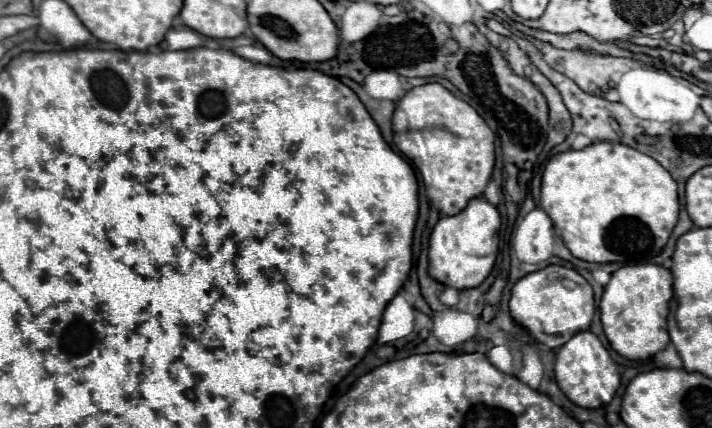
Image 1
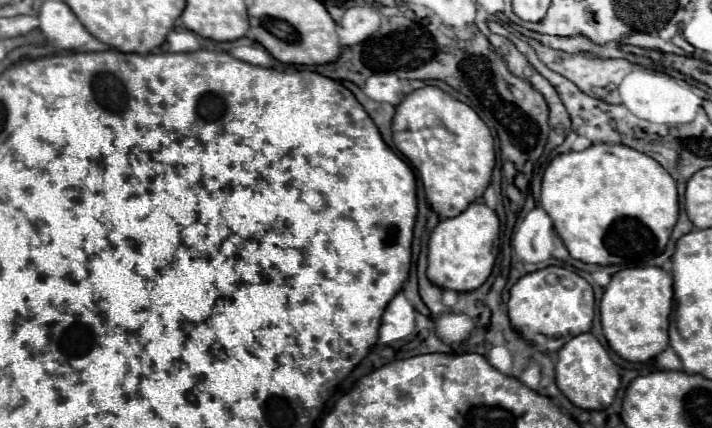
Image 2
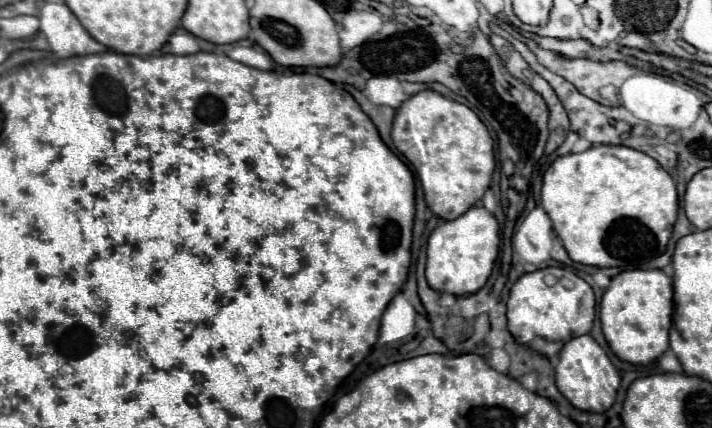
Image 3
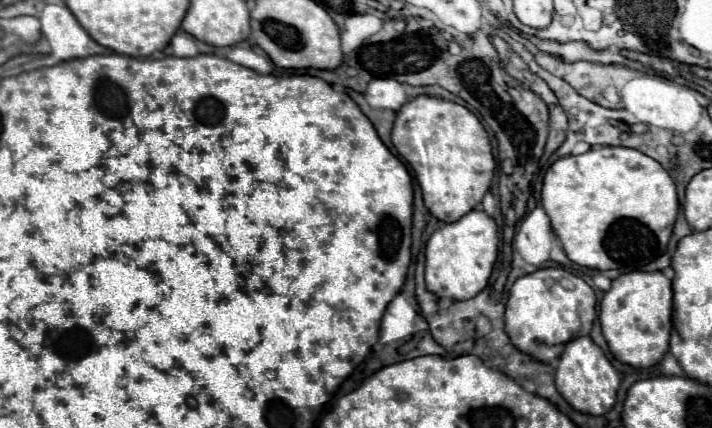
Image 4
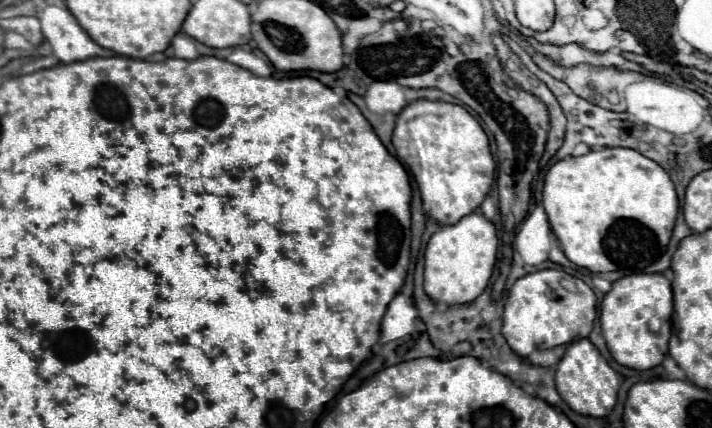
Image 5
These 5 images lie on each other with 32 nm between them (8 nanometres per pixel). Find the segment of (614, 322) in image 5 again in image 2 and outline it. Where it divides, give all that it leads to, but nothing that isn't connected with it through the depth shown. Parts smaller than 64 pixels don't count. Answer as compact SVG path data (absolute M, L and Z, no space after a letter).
M658 266L618 270L604 288L600 318L610 348L630 362L646 362L668 348L668 314L672 308L672 276Z

